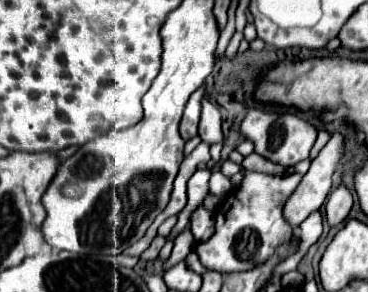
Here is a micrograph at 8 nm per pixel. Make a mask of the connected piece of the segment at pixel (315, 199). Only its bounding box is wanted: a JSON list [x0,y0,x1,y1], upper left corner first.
[285,132,345,226]

